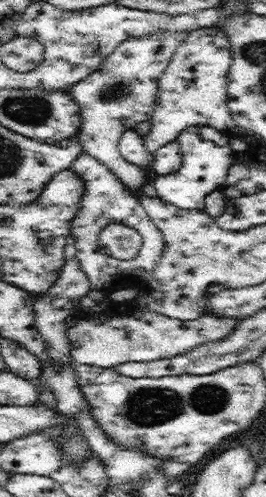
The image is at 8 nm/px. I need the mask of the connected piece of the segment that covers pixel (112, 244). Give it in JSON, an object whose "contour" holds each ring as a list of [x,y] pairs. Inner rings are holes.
{"contour":[[[110,224],[102,230],[100,246],[118,260],[134,260],[142,254],[142,234],[126,224]]]}

